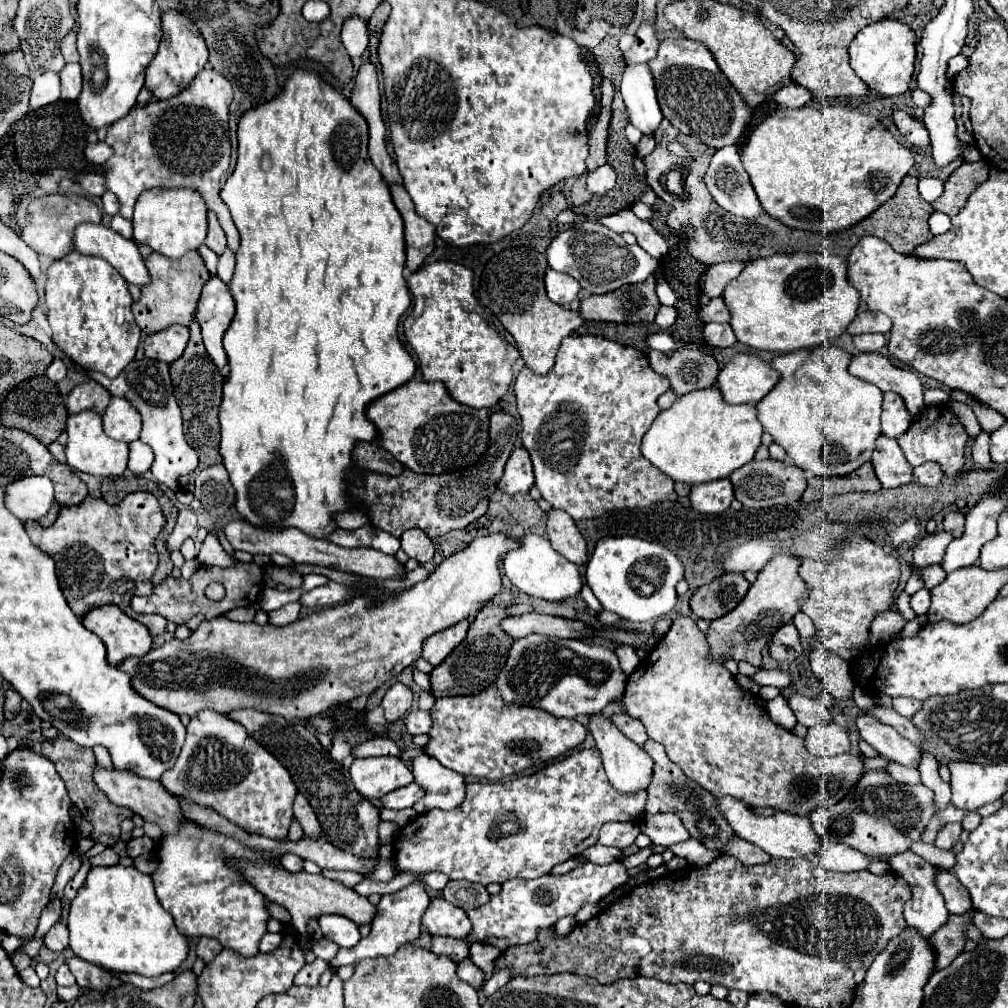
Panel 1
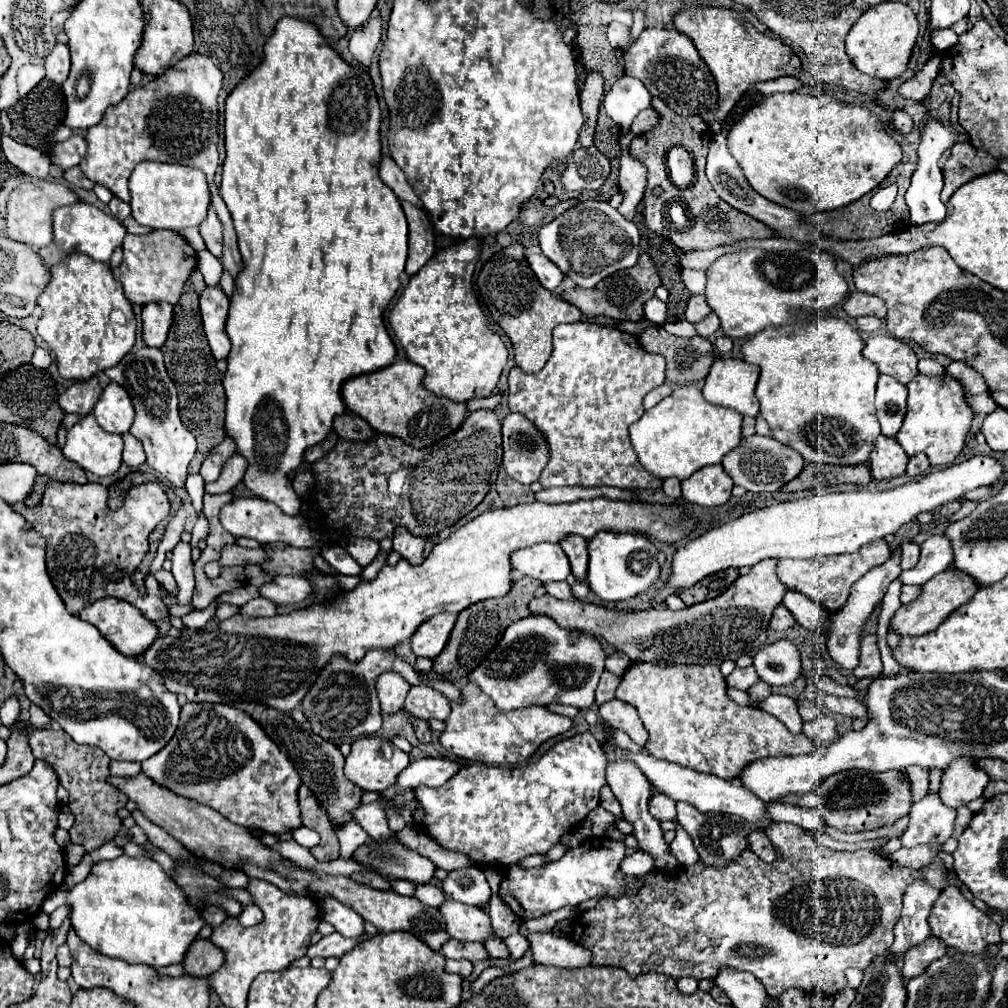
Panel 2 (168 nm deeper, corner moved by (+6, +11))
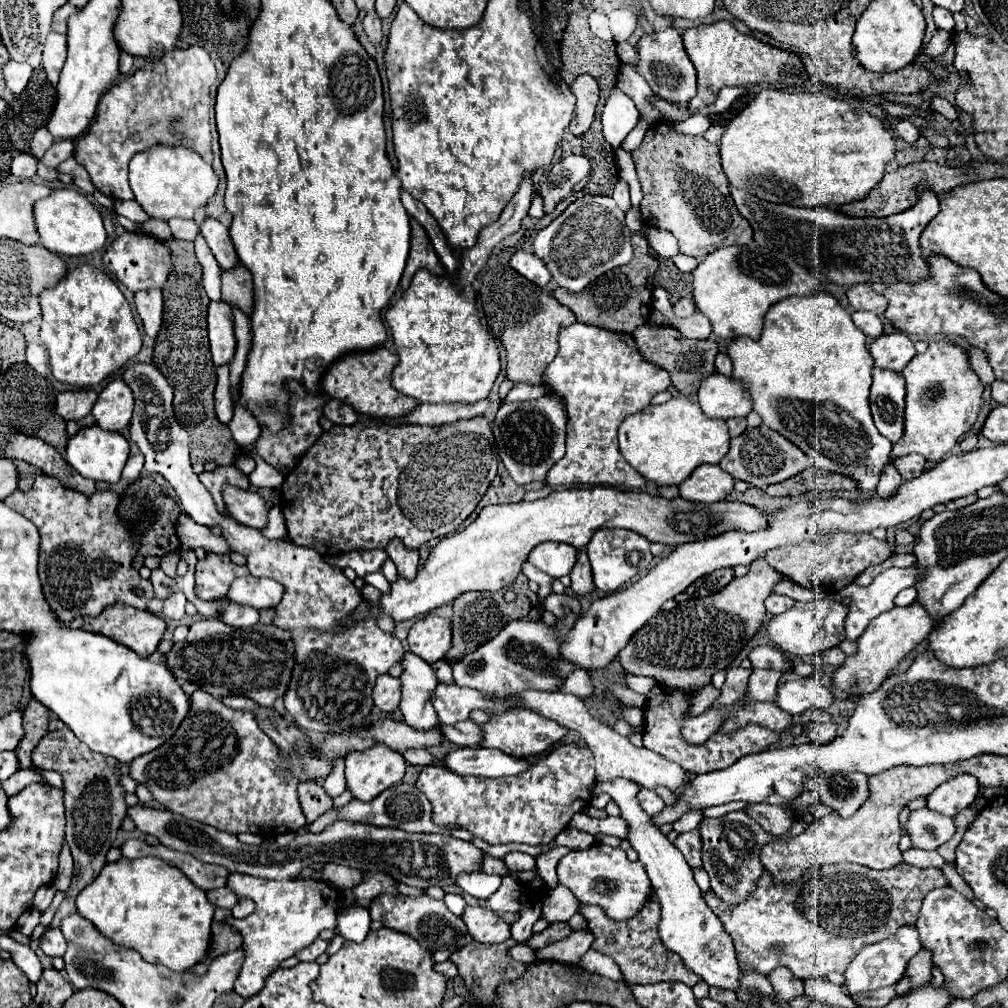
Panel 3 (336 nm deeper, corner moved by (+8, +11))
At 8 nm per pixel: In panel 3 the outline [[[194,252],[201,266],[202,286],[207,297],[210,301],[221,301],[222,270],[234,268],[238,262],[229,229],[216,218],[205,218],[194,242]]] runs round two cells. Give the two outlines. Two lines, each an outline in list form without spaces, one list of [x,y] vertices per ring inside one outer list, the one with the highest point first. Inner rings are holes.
[[[207,217],[201,222],[200,234],[205,238],[221,269],[234,268],[238,257],[230,238],[229,229],[223,226],[218,219]]]
[[[199,233],[194,242],[194,252],[202,270],[202,286],[210,301],[222,299],[222,269],[211,253],[205,238]]]

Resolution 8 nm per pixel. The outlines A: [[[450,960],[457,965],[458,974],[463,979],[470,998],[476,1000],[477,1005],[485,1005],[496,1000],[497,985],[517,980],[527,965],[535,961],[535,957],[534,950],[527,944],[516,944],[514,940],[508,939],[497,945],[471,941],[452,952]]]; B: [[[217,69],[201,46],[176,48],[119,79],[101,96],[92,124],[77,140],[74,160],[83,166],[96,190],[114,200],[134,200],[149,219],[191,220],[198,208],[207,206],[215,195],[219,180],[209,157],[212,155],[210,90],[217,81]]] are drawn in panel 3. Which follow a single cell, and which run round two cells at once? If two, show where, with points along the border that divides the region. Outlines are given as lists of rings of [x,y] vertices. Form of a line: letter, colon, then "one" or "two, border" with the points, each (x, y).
A: two, border (516, 944), (513, 944), (507, 950), (507, 953), (516, 961), (522, 961), (526, 965)
B: two, border (208, 158), (184, 146), (163, 144), (138, 152), (127, 165), (127, 179), (134, 198)

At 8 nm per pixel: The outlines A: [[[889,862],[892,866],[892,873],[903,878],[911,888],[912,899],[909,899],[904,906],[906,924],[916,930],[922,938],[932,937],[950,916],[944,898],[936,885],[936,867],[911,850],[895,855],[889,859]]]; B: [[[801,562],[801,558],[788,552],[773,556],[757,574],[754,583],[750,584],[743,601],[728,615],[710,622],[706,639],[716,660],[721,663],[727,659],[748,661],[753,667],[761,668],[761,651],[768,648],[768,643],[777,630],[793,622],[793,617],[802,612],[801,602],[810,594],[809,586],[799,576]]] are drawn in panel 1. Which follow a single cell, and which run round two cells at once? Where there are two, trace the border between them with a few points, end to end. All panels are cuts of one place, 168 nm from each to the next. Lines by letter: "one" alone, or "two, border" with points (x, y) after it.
A: one
B: one

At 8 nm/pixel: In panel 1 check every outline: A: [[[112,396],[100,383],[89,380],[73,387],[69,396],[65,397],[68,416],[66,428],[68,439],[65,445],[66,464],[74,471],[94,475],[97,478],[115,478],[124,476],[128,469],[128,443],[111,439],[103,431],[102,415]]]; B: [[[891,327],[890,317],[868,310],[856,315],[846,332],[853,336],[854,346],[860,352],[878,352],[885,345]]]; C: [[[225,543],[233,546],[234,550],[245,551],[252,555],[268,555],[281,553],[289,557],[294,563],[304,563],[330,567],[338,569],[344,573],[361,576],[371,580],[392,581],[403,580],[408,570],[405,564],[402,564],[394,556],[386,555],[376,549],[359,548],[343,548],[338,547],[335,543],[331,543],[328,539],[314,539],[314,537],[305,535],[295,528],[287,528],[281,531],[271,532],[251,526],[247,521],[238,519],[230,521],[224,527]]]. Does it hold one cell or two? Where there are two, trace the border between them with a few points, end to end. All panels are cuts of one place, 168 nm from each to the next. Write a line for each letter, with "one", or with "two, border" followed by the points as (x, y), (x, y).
A: two, border (68, 414), (89, 409), (101, 416)
B: two, border (853, 336), (868, 332), (881, 332), (886, 337)
C: one

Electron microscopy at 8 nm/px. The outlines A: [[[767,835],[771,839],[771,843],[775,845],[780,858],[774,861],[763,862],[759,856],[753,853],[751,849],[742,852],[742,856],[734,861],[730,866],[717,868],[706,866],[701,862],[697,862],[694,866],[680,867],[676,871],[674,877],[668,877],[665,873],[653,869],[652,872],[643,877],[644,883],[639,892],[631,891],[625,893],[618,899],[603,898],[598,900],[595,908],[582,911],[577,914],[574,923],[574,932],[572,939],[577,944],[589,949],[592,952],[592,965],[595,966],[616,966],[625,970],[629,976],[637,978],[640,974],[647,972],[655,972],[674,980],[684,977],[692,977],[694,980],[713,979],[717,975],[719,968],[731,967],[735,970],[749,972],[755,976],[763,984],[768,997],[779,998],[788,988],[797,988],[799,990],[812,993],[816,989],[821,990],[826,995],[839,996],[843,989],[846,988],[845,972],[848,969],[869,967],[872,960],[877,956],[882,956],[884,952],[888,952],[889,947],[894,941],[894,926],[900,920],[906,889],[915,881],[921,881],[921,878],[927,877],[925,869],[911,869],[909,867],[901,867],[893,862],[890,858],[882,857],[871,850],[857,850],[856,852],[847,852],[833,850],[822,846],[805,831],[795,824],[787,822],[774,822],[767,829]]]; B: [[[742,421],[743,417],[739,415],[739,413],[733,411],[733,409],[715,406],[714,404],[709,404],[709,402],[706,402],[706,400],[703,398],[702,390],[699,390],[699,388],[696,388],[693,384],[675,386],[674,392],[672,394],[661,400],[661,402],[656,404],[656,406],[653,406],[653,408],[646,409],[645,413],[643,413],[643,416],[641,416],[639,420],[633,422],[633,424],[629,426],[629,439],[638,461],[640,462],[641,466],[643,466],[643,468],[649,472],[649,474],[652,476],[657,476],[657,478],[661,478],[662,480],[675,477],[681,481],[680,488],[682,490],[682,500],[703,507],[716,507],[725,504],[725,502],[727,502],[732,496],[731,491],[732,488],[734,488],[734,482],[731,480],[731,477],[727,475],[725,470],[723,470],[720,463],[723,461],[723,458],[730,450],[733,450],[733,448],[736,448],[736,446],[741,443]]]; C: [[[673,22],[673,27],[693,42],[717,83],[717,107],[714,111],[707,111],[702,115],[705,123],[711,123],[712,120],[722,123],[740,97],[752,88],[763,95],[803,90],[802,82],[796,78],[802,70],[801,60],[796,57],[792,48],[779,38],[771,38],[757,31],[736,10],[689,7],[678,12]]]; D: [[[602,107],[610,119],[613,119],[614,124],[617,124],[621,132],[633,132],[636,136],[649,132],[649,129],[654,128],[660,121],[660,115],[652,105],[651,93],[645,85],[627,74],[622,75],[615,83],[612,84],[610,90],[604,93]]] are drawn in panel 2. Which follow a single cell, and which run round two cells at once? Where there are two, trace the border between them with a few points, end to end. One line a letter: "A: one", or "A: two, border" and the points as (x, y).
A: one
B: two, border (719, 463), (704, 465), (681, 481)
C: two, border (795, 77), (793, 75), (780, 76), (775, 79), (758, 82), (752, 87)
D: two, border (651, 105), (647, 106), (634, 118), (630, 129)

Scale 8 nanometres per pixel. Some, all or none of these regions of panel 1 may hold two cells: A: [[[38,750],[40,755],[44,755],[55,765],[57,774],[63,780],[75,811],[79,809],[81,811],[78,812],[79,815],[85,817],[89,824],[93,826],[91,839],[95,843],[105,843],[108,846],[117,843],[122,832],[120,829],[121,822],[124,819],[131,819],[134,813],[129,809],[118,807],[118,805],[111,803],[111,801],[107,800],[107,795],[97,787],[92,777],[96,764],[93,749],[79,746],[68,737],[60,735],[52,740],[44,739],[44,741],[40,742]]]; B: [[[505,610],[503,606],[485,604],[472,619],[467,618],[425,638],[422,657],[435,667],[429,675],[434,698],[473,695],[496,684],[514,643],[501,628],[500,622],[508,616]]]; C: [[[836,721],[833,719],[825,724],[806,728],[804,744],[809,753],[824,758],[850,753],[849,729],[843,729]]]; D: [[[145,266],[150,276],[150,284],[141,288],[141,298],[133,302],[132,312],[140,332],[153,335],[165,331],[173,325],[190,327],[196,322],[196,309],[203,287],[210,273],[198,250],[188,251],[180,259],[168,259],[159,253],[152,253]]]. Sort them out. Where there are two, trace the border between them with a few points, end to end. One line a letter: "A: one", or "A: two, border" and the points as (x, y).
A: one
B: two, border (471, 619), (465, 637), (435, 667)
C: one
D: one

